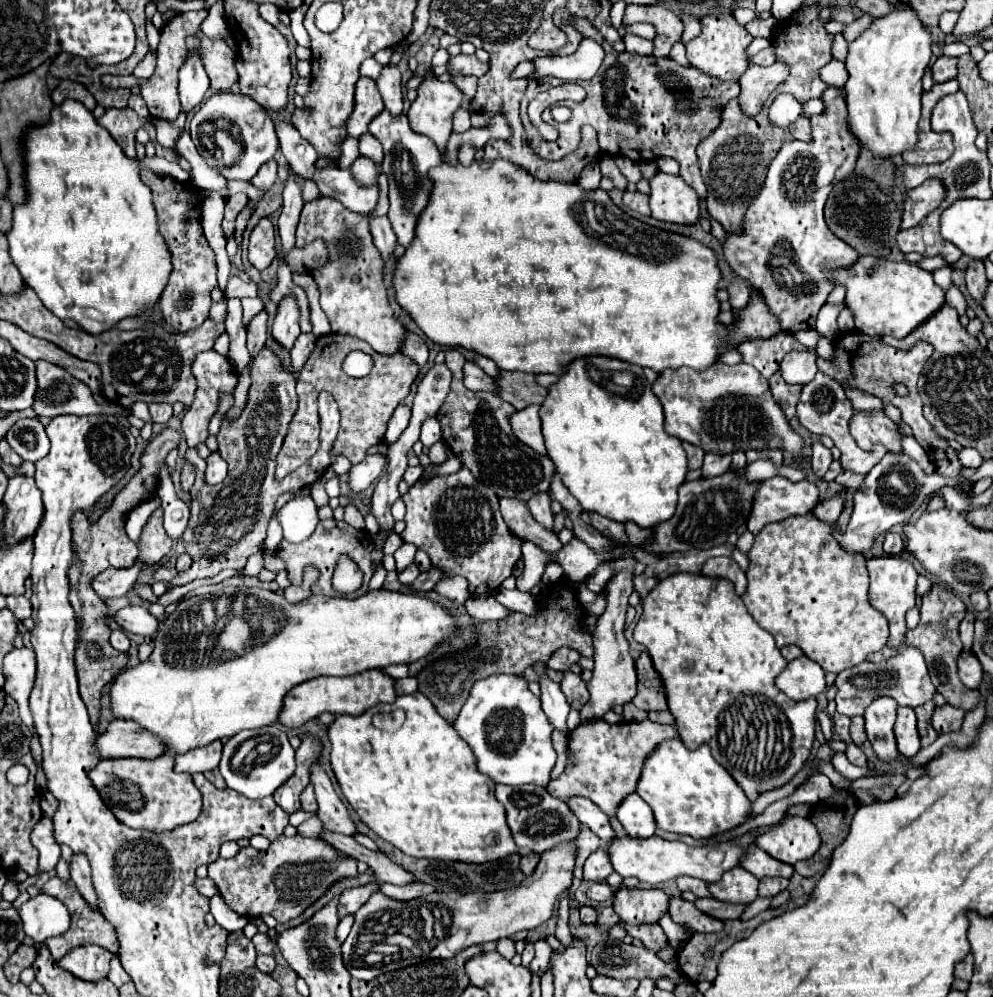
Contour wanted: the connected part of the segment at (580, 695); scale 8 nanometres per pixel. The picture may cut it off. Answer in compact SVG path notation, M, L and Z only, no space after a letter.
M564 671L560 687L562 687L562 693L566 695L566 699L568 699L572 709L580 709L588 701L588 697L590 697L588 685L582 681L582 677L578 673Z

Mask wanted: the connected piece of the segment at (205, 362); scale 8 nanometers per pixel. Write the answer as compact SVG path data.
M206 351L206 353L200 353L192 365L192 373L196 377L196 383L198 383L198 389L196 389L196 399L194 403L190 405L190 409L182 415L182 433L185 436L188 447L196 448L200 443L204 443L208 433L208 423L210 423L210 417L216 413L216 407L218 407L218 393L220 391L234 391L236 387L236 371L232 369L232 365L228 363L226 357L218 355L216 351Z

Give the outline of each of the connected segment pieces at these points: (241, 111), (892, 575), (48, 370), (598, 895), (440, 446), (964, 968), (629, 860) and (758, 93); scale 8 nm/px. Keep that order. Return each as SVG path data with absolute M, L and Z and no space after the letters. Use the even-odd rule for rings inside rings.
M218 91L218 93L214 93L210 99L206 99L206 101L200 105L200 109L194 113L194 117L192 117L192 121L190 121L190 135L192 135L192 140L197 147L200 148L202 157L204 157L204 149L202 149L202 143L199 141L200 123L204 123L204 121L216 121L218 117L224 117L226 121L234 123L234 125L240 129L240 141L242 141L242 159L238 159L238 163L234 163L234 165L230 165L230 167L218 167L218 171L220 171L220 173L224 175L224 179L228 179L228 181L232 181L232 179L236 179L236 181L250 181L250 179L258 173L260 165L262 165L264 161L270 161L270 159L274 157L276 149L278 149L278 137L276 137L274 123L272 123L272 119L270 119L268 111L266 111L260 103L256 103L252 97L242 95L242 93Z
M872 557L868 559L868 573L870 573L870 591L868 591L868 599L872 603L874 609L882 611L890 623L890 637L888 637L888 647L898 649L906 643L906 613L914 607L916 601L916 579L918 573L912 567L910 561L902 559L902 557Z
M36 361L36 379L38 379L38 391L36 391L34 411L38 413L38 417L56 417L56 415L64 415L64 413L72 413L72 415L92 415L92 413L126 415L126 409L122 409L118 405L98 405L92 397L92 391L88 389L88 385L82 385L64 367L56 367L48 361Z
M592 883L586 895L588 895L588 899L592 899L596 903L602 903L602 901L612 899L614 891L612 891L612 887L608 883Z
M438 441L438 443L434 443L434 445L430 447L428 457L430 457L432 463L442 463L442 461L446 461L446 453L448 453L446 443L444 443L444 441Z
M970 953L962 961L956 963L954 975L960 977L960 979L964 979L964 981L970 981L970 977L972 977L972 955Z
M628 835L626 837L614 837L606 847L610 863L612 863L616 873L620 873L622 877L636 877L640 883L650 883L650 885L674 879L678 875L698 877L698 879L708 881L708 883L718 881L724 871L738 865L740 857L744 855L744 849L746 847L726 843L724 845L724 861L720 865L712 865L710 859L708 859L706 847L688 847L682 841L666 841L658 835L648 837L648 839L634 839L634 837L628 837Z
M776 61L774 65L760 67L750 65L746 73L740 77L740 107L744 107L744 113L756 115L770 93L776 91L778 85L782 85L788 79L790 67L784 61Z

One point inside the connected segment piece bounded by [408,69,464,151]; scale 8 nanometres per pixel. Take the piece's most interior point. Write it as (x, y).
(431, 114)

